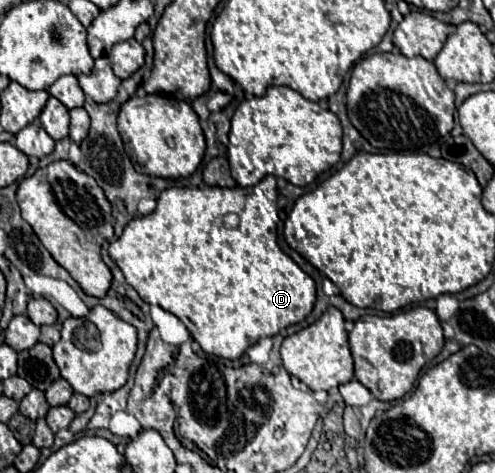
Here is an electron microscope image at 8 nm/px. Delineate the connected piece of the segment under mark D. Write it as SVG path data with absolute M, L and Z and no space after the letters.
M265 177L265 189L261 185L255 187L235 187L235 189L227 189L227 187L169 187L165 191L161 191L159 199L157 199L157 207L153 213L143 215L143 217L135 217L131 219L121 237L117 241L113 241L109 245L109 255L111 259L119 265L119 269L123 271L127 283L143 297L143 301L151 303L151 305L159 305L163 309L167 309L169 313L177 315L185 327L189 329L191 337L201 345L201 349L205 353L223 357L223 359L239 359L247 347L251 347L253 343L257 343L261 337L273 337L275 333L279 333L281 329L299 323L301 319L305 319L315 303L315 281L299 269L299 265L287 257L279 245L277 245L277 183L275 177Z

